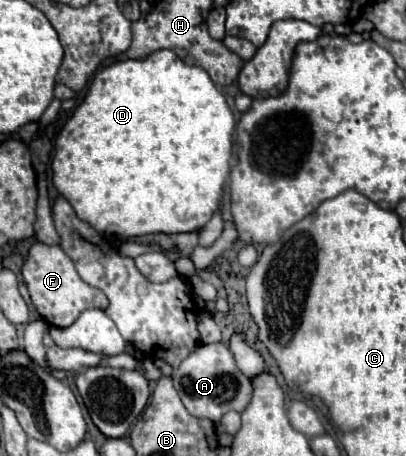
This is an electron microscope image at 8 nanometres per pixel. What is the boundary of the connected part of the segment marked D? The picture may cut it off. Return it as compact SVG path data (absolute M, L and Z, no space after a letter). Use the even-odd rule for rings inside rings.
M160 49L148 55L146 59L126 59L120 63L114 63L110 67L104 67L98 71L88 87L88 93L84 101L74 109L72 117L60 131L54 147L54 159L52 159L52 183L54 187L70 201L76 215L90 223L98 233L106 235L122 235L122 237L140 237L140 235L176 235L176 233L196 233L202 231L204 225L212 219L214 211L220 209L224 183L230 175L230 157L232 157L232 131L234 131L234 115L224 99L224 95L216 89L208 73L196 65L186 65L182 59L176 57L170 49Z

